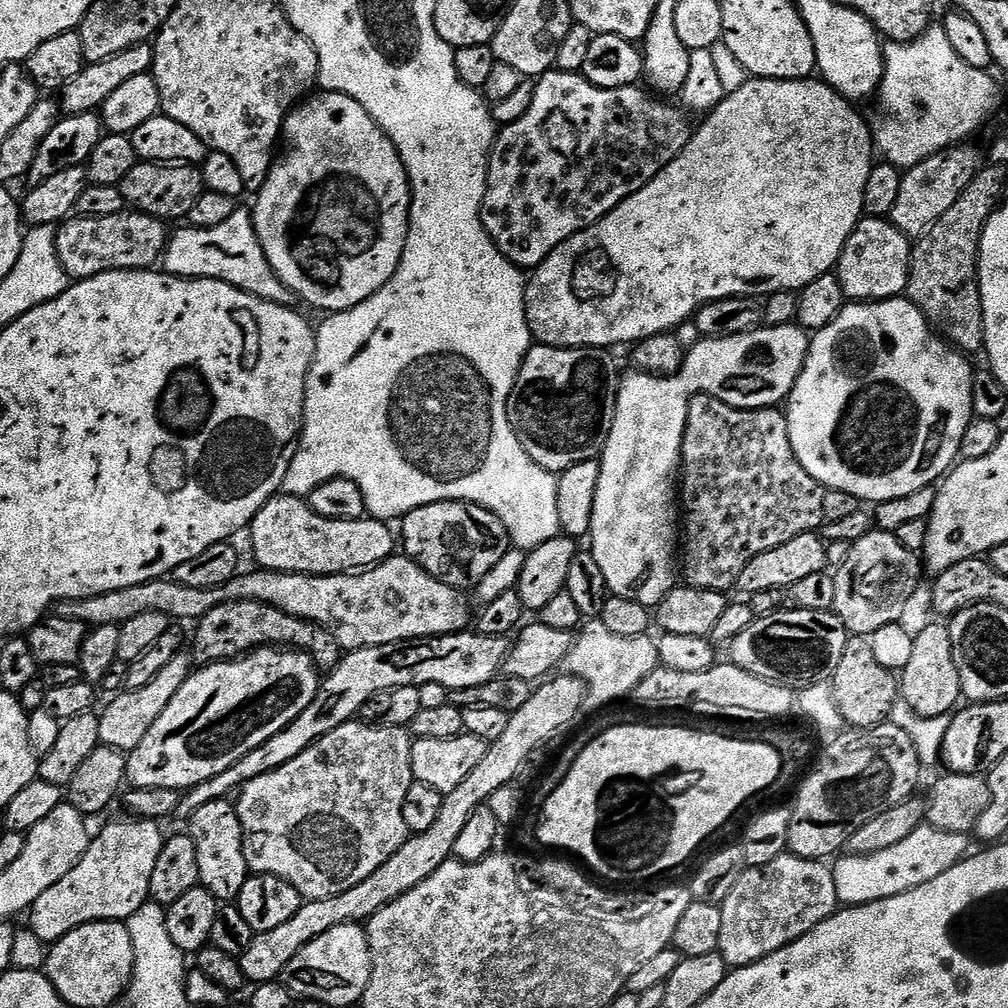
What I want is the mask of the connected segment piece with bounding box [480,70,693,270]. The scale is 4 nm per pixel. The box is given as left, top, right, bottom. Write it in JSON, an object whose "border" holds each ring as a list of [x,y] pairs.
{"border":[[[555,70],[539,77],[535,81],[535,86],[534,100],[530,102],[530,108],[526,110],[526,114],[522,114],[522,118],[518,118],[518,122],[503,125],[497,131],[495,140],[492,141],[492,152],[488,156],[488,185],[480,215],[484,229],[488,231],[500,253],[521,270],[534,270],[559,244],[566,242],[574,234],[586,230],[594,222],[598,222],[607,212],[617,208],[626,198],[630,198],[630,194],[642,190],[642,186],[646,186],[646,182],[653,180],[684,149],[686,142],[693,134],[693,129],[688,128],[687,118],[683,116],[685,113],[676,104],[677,109],[672,104],[663,104],[662,101],[655,100],[655,98],[660,98],[649,94],[643,87],[640,89],[640,86],[599,88],[591,84],[581,73]]]}

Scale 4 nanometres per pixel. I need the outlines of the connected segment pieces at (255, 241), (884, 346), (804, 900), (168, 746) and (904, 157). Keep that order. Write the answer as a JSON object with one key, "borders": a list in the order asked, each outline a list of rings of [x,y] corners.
{"borders":[[[[244,206],[237,207],[236,212],[230,214],[230,218],[226,218],[226,222],[222,222],[222,226],[214,226],[213,228],[180,227],[184,228],[178,229],[177,232],[175,229],[169,235],[167,246],[164,247],[162,268],[168,275],[183,276],[194,280],[221,280],[246,294],[262,298],[266,302],[274,302],[285,306],[292,306],[297,303],[298,297],[280,281],[278,274],[274,274],[274,270],[262,250],[262,242],[256,233],[254,216],[249,209],[247,212]]],[[[907,298],[845,303],[838,318],[834,318],[830,326],[818,330],[809,339],[802,374],[786,401],[790,446],[794,446],[798,462],[802,462],[804,469],[824,485],[825,489],[846,491],[861,502],[869,500],[869,505],[872,506],[890,502],[894,498],[906,498],[906,494],[914,494],[914,490],[933,487],[957,463],[962,434],[966,434],[966,426],[970,426],[974,418],[970,398],[974,368],[973,365],[968,365],[968,360],[969,357],[965,353],[953,348],[947,340],[937,335],[928,319],[918,310],[918,306],[914,306]]],[[[785,854],[766,862],[766,866],[744,869],[742,878],[734,882],[734,890],[726,894],[722,910],[722,935],[718,937],[720,957],[728,963],[729,969],[745,968],[758,962],[805,936],[814,926],[821,924],[827,916],[837,911],[838,901],[834,890],[834,874],[827,863],[807,860],[801,856]]],[[[265,646],[239,658],[197,667],[182,690],[170,698],[170,706],[166,706],[158,721],[150,726],[142,742],[127,753],[127,783],[137,788],[187,790],[214,778],[214,774],[222,774],[222,770],[230,770],[238,758],[250,754],[254,746],[262,746],[266,738],[274,738],[278,730],[294,722],[294,718],[314,702],[321,683],[321,669],[308,653],[284,646]]],[[[933,26],[927,28],[923,34],[913,40],[907,40],[905,44],[897,44],[888,42],[884,44],[884,77],[880,83],[878,93],[878,101],[880,100],[880,112],[884,115],[884,121],[877,127],[874,132],[874,148],[877,153],[880,152],[887,163],[892,164],[895,168],[907,170],[918,166],[918,162],[922,162],[926,158],[936,156],[939,152],[945,152],[946,149],[954,147],[956,144],[963,144],[973,139],[972,135],[991,118],[996,112],[996,107],[1000,104],[1000,88],[996,85],[996,80],[992,77],[991,71],[983,68],[975,68],[966,62],[962,62],[962,58],[958,58],[958,54],[950,47],[950,41],[946,38],[946,30],[942,26]]]]}

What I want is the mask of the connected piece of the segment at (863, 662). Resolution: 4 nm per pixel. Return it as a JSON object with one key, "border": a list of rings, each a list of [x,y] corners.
{"border":[[[849,635],[846,651],[838,662],[830,681],[832,697],[849,729],[873,728],[891,717],[892,707],[898,699],[897,673],[886,670],[874,655],[867,636]]]}

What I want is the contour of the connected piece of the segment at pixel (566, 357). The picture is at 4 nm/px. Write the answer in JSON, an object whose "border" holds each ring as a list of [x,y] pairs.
{"border":[[[536,344],[528,349],[508,399],[508,417],[518,442],[522,442],[526,454],[538,466],[559,474],[578,462],[597,459],[603,452],[606,438],[610,438],[610,426],[614,426],[616,391],[622,379],[621,373],[616,373],[612,355],[603,348],[551,348]]]}

